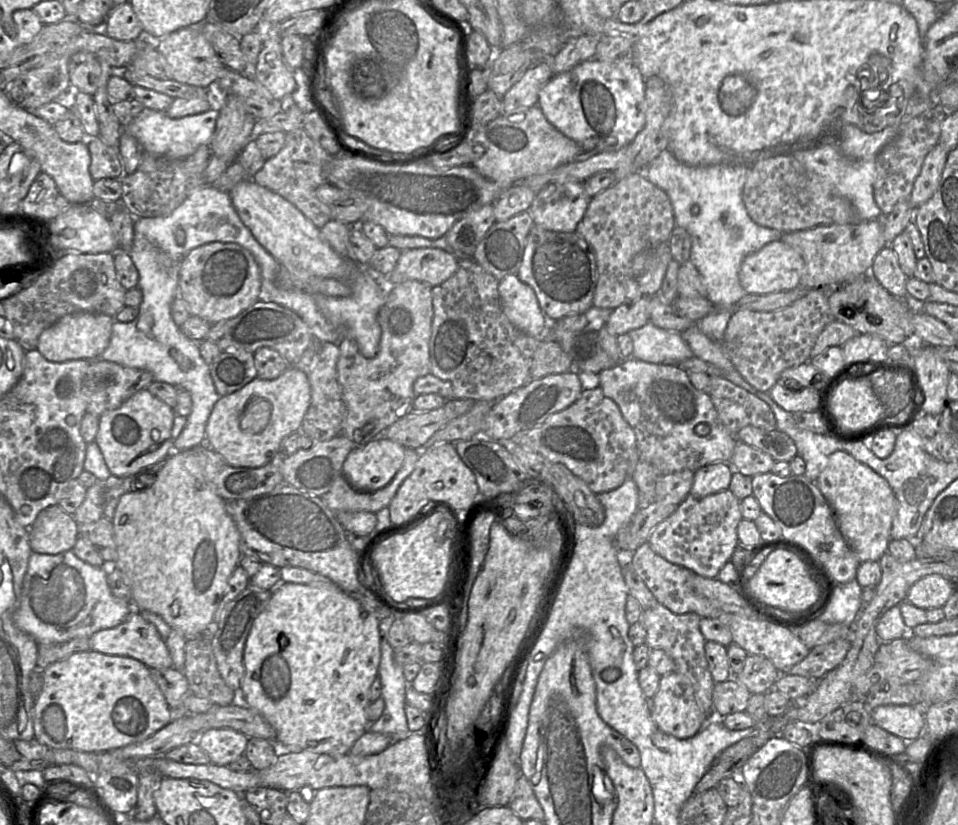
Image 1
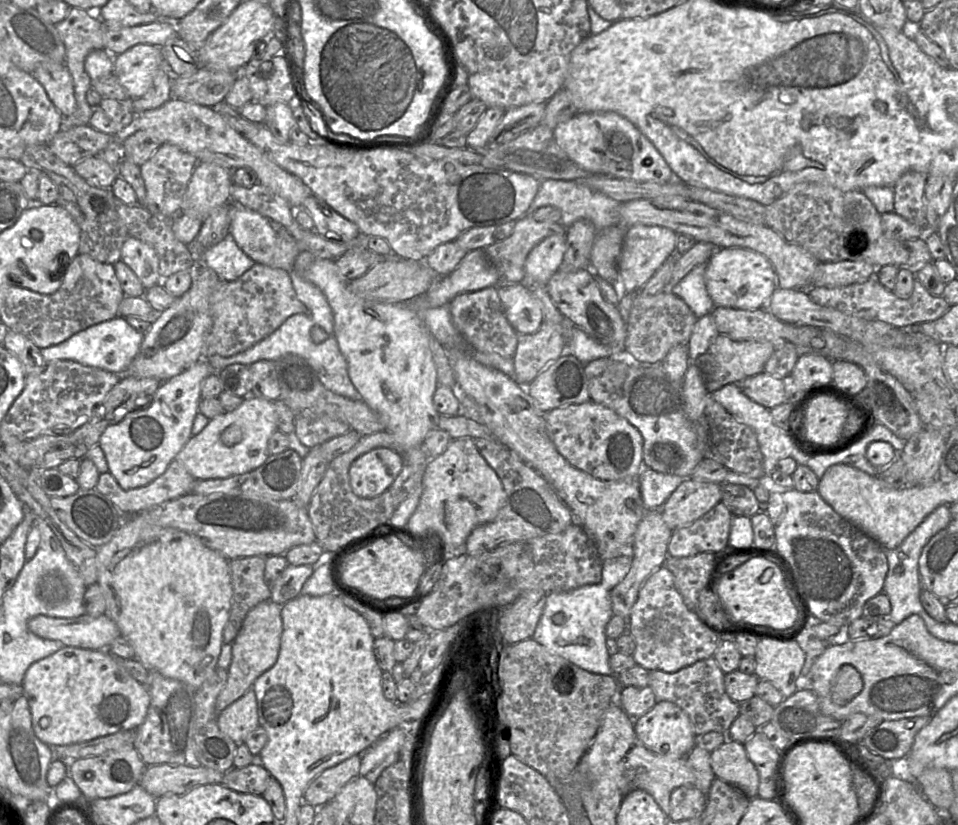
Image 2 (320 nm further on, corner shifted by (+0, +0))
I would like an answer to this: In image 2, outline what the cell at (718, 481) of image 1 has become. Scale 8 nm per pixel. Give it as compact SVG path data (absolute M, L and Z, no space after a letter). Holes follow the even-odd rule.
M685 478L662 506L662 517L673 531L693 523L721 499L721 484Z

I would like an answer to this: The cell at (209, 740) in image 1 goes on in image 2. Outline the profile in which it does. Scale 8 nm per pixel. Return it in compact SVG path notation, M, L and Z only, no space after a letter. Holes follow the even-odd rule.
M252 687L218 714L217 723L221 731L237 744L244 743L246 737L260 725Z

